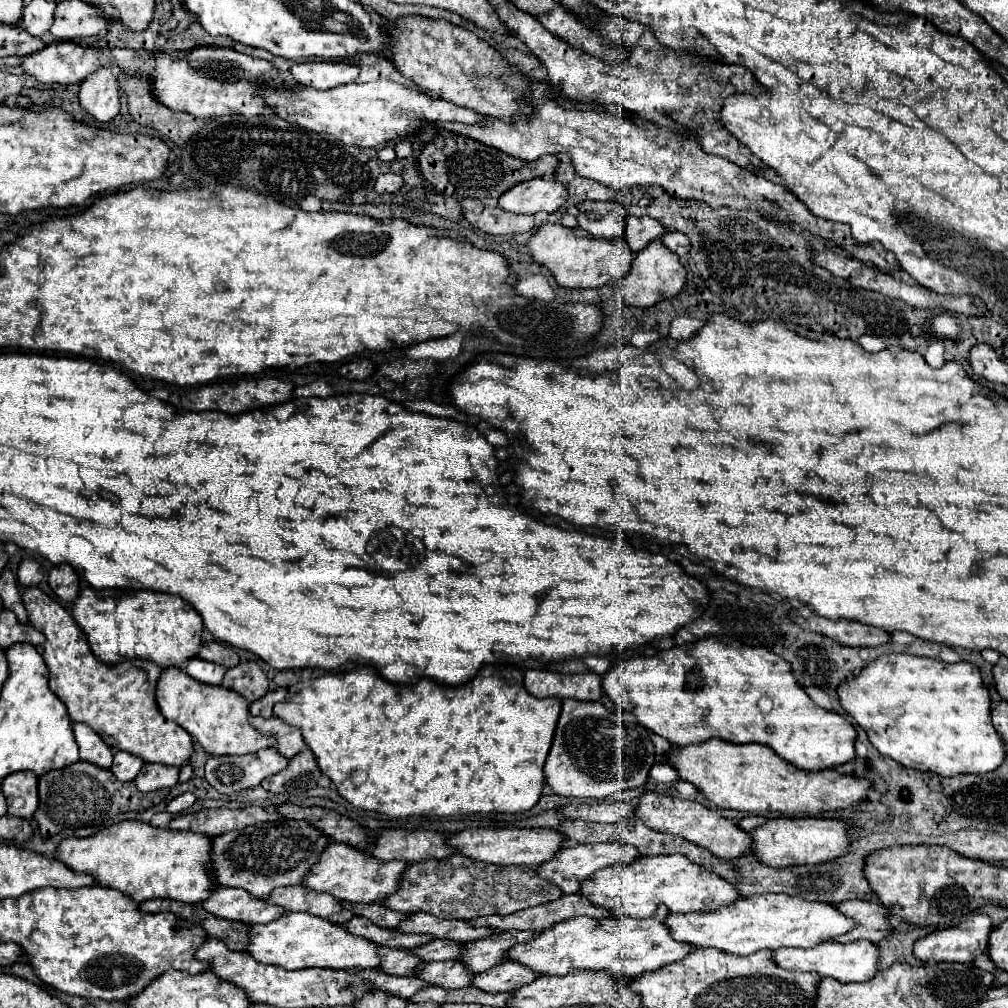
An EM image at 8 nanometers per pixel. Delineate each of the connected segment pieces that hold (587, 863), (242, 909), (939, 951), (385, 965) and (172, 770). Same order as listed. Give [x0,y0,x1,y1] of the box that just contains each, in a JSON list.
[[536,842,640,894],[202,886,286,924],[912,914,992,962],[378,946,424,976],[136,764,180,792]]

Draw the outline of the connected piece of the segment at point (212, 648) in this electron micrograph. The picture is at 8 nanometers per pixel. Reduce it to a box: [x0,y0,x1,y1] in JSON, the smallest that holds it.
[198,640,240,668]

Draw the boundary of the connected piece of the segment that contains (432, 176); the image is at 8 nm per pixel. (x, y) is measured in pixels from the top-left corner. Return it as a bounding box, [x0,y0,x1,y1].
[420,134,556,198]

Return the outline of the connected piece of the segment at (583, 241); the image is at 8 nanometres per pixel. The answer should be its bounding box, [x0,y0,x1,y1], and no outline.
[528,224,634,288]

